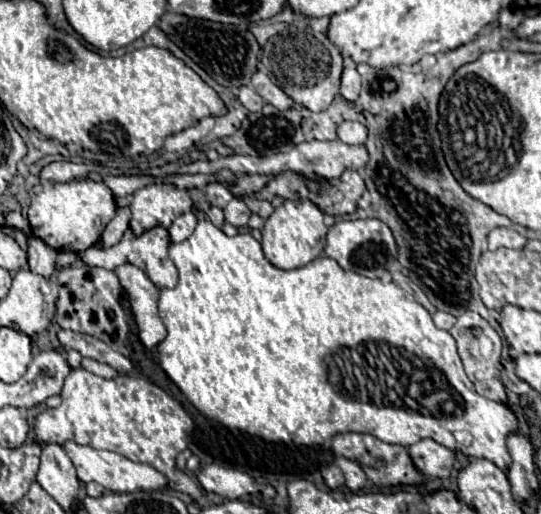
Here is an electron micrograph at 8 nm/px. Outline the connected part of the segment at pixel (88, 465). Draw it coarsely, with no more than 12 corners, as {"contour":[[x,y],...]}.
{"contour":[[65,442],[77,478],[111,492],[167,490],[149,464]]}

